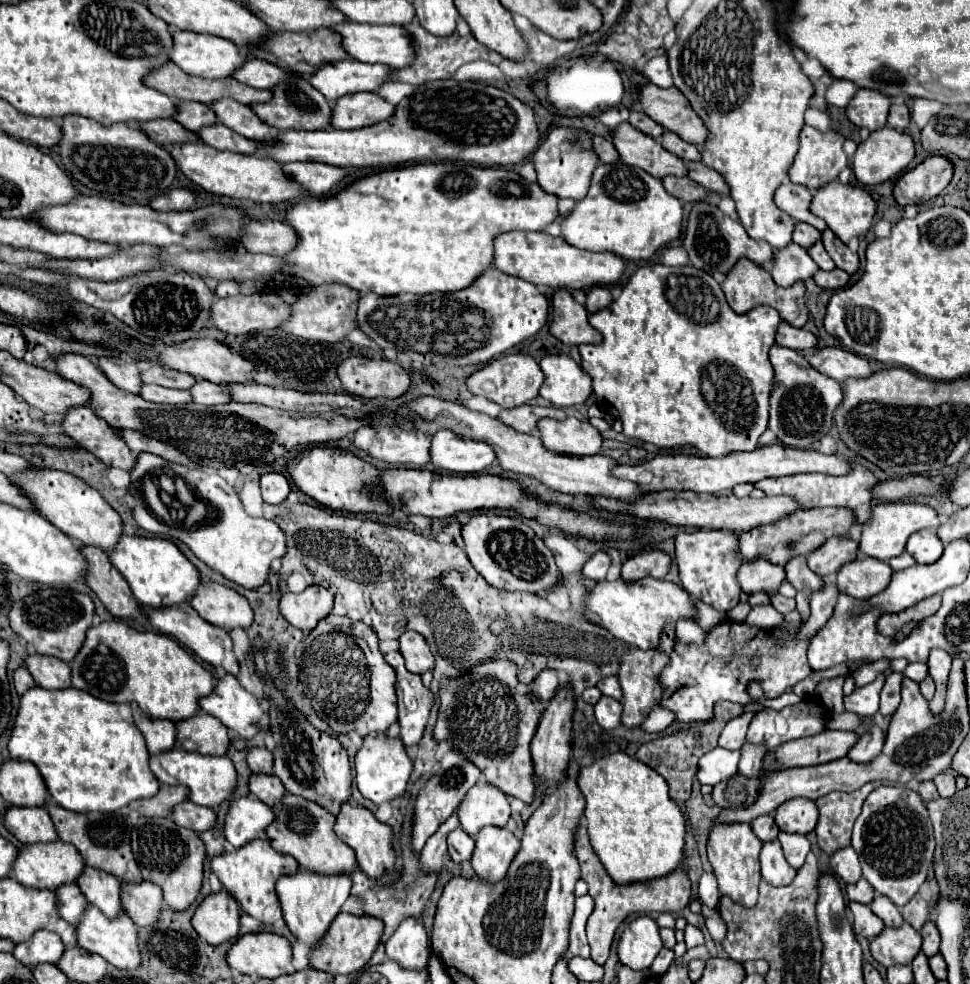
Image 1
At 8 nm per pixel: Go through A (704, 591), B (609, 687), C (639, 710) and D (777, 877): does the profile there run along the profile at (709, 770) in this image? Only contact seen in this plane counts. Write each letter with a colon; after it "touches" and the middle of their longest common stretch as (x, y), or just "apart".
A: apart
B: apart
C: apart
D: apart

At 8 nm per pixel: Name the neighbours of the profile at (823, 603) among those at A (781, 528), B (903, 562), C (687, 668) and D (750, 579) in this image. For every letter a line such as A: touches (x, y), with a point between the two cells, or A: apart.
A: apart
B: apart
C: touches (799, 632)
D: apart

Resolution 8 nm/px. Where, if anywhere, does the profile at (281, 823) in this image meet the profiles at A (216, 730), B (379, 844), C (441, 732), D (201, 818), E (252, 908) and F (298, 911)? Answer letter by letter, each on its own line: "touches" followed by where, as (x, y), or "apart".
A: apart
B: touches (343, 842)
C: apart
D: apart
E: touches (281, 851)
F: touches (323, 873)

